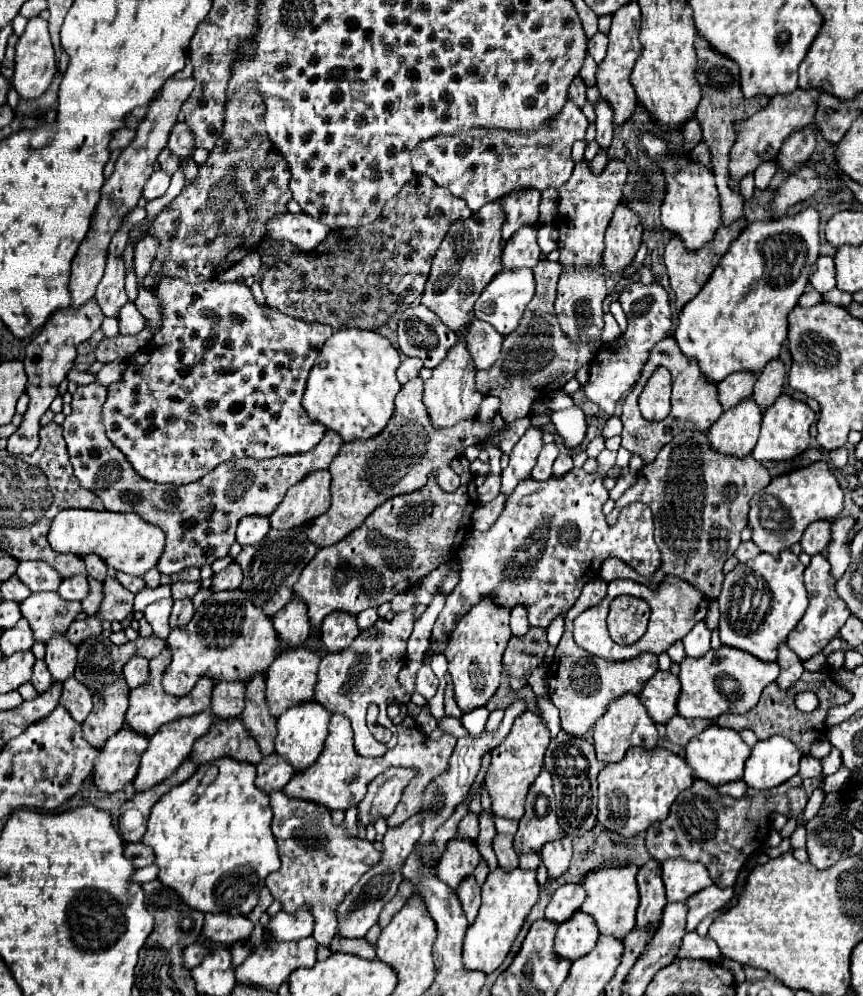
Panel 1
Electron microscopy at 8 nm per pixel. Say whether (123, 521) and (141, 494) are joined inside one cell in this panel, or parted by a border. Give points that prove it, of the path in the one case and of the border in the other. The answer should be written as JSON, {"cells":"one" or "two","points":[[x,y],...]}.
{"cells":"two","points":[[104,509],[112,512],[137,512],[144,520],[162,528],[166,533],[166,547],[157,565]]}

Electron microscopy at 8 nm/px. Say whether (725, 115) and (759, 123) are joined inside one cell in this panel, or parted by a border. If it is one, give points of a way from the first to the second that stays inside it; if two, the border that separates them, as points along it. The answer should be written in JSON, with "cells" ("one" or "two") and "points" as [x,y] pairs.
{"cells":"two","points":[[731,177],[729,173],[730,150],[736,141],[735,121],[747,119],[747,117],[753,116],[761,109]]}

